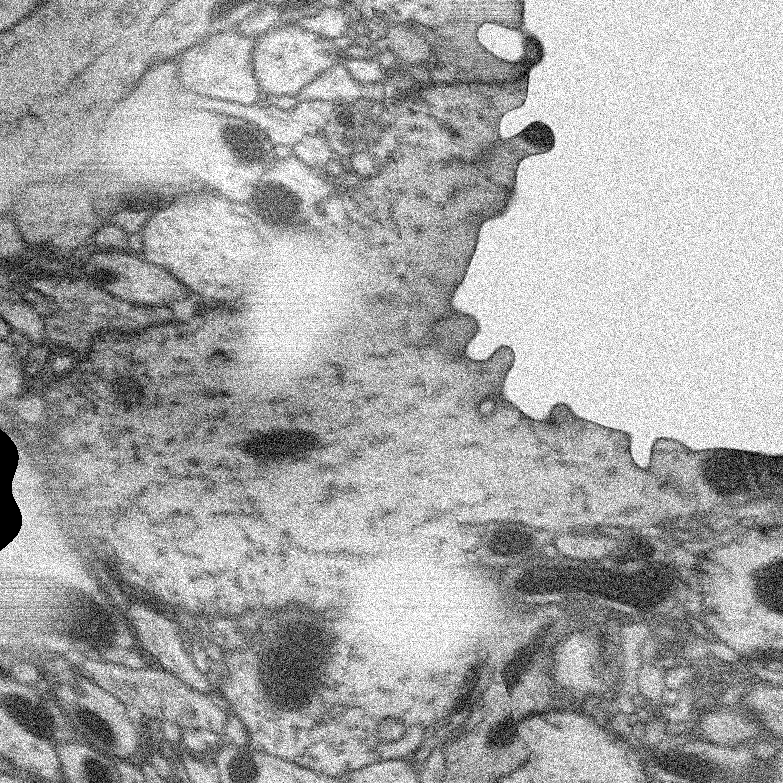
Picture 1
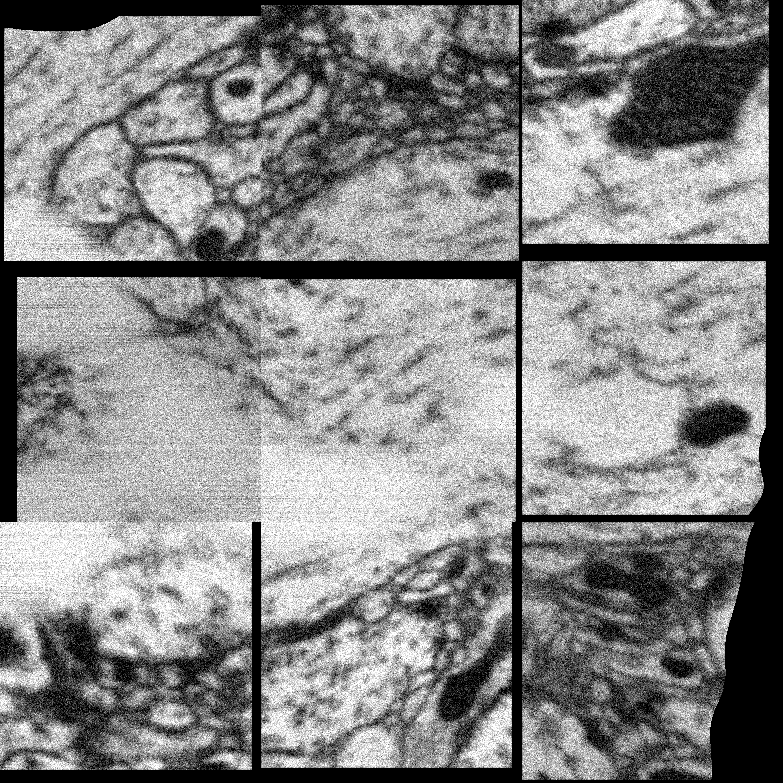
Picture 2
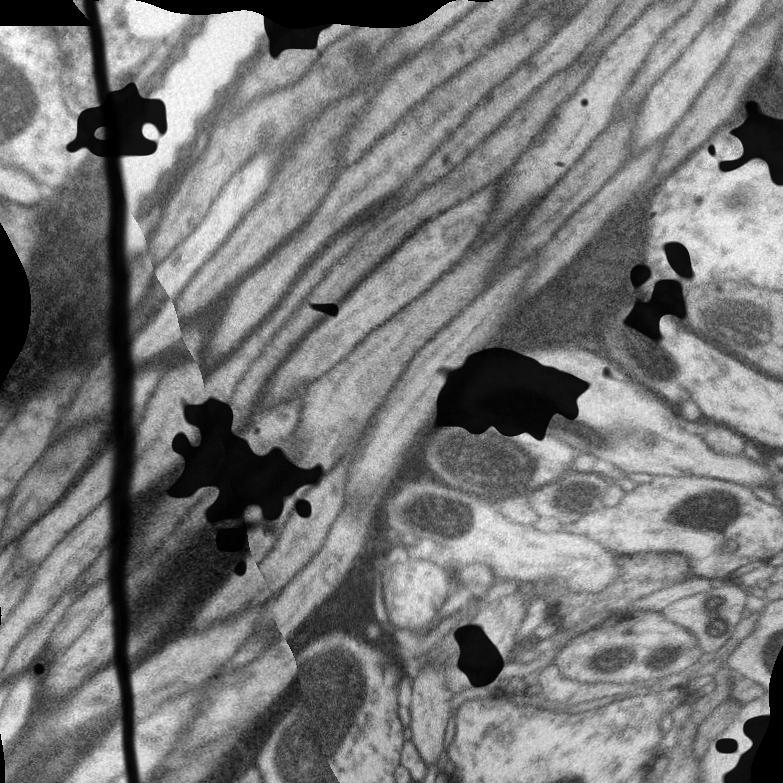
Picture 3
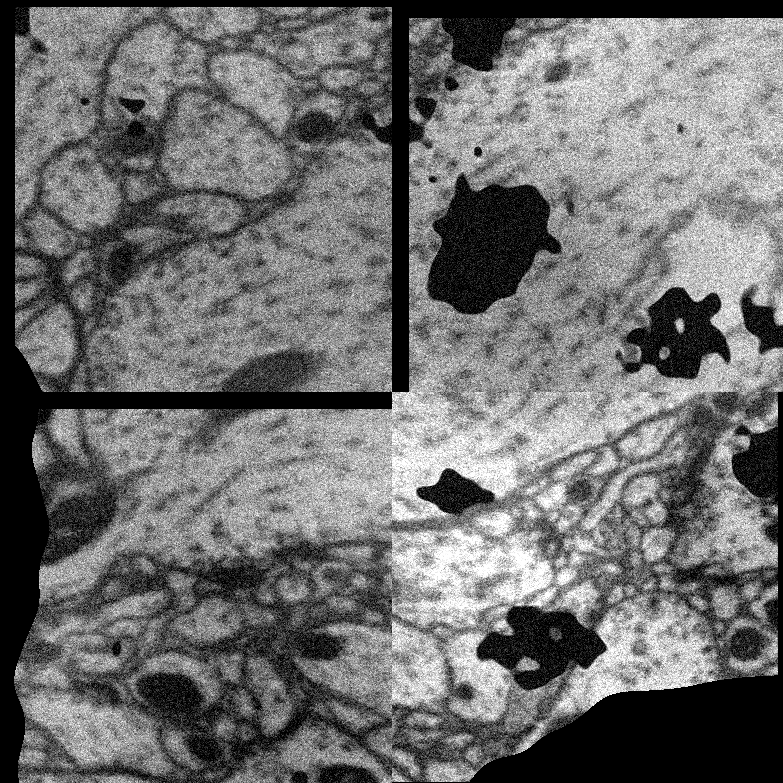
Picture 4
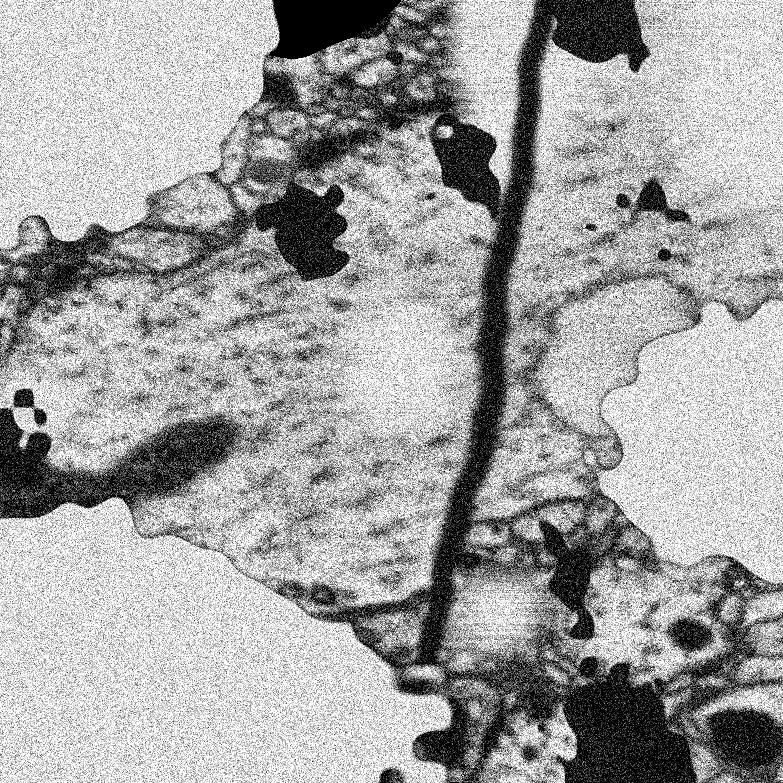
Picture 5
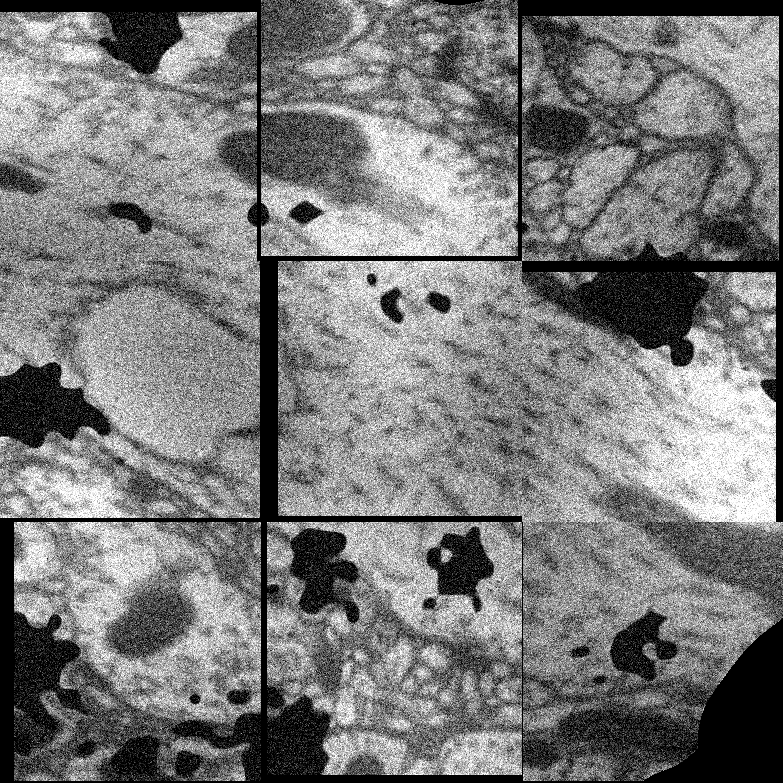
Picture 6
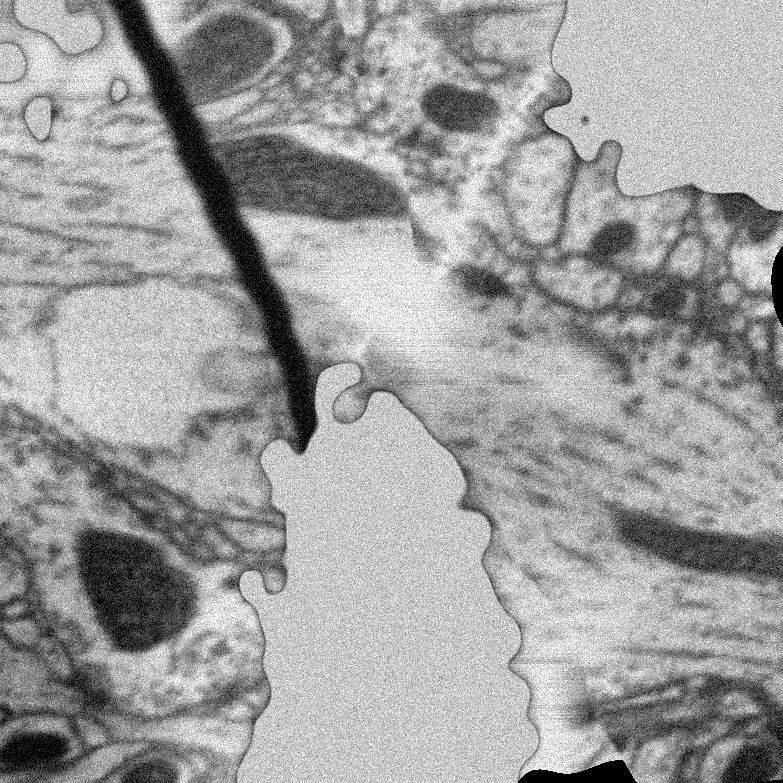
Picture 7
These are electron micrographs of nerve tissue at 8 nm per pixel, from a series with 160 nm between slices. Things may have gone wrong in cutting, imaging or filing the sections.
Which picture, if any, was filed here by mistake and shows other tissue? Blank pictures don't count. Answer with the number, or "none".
3

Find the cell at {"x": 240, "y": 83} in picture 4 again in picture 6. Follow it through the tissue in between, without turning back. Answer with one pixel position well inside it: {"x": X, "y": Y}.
{"x": 594, "y": 176}

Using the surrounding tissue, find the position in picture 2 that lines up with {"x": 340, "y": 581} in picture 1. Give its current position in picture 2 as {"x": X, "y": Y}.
{"x": 331, "y": 582}

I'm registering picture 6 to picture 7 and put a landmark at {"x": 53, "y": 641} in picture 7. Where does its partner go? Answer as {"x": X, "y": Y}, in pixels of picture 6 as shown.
{"x": 68, "y": 618}

